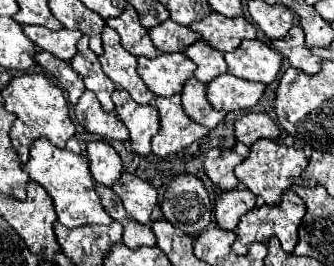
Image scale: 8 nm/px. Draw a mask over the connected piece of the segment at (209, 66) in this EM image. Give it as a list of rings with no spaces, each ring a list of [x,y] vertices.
[[[196,41],[194,45],[190,45],[186,49],[186,55],[198,65],[198,69],[194,71],[194,77],[202,83],[210,83],[214,77],[222,75],[228,71],[228,65],[224,61],[224,55],[220,51],[216,51],[214,47],[210,47],[206,41]]]

